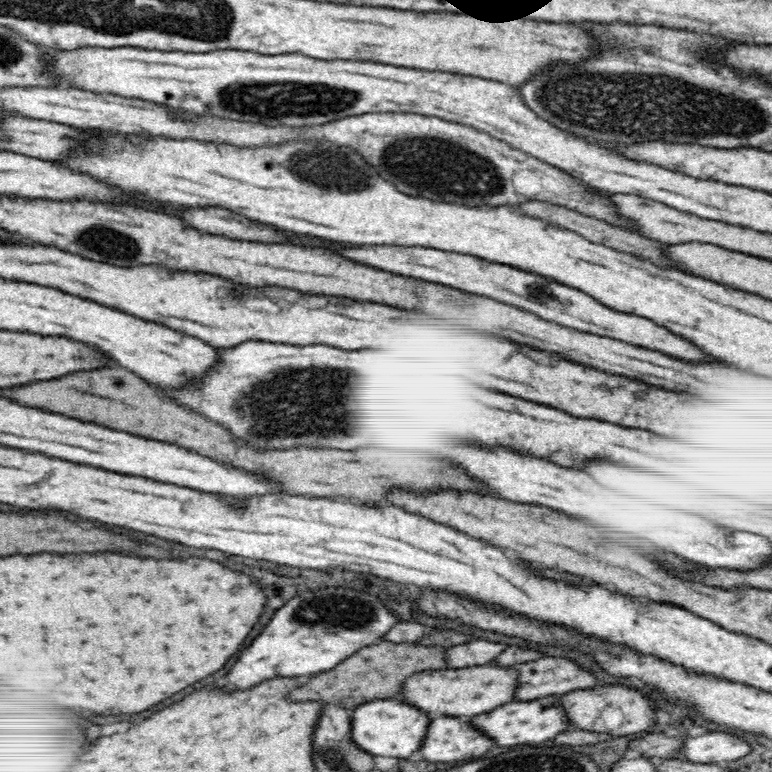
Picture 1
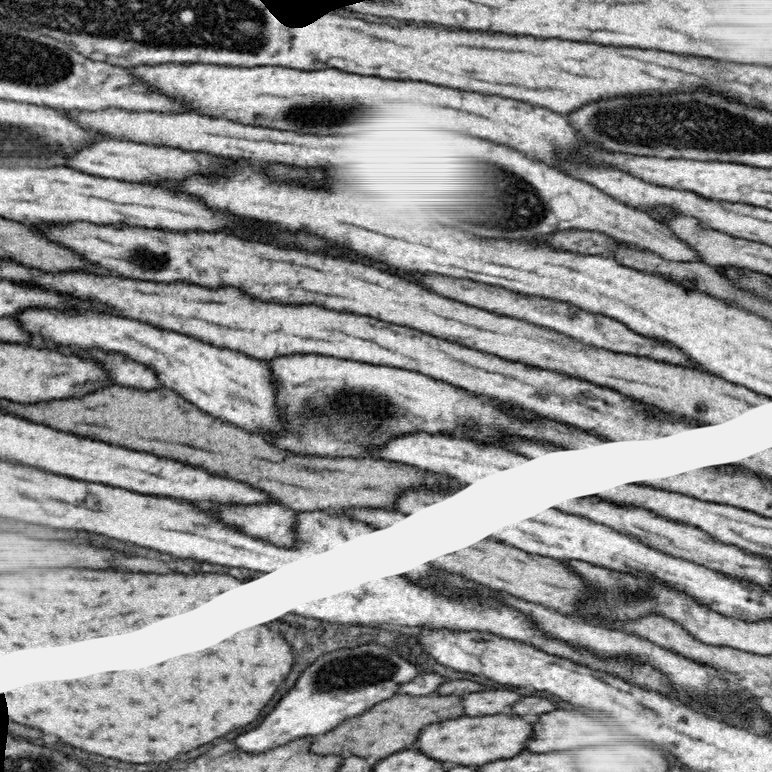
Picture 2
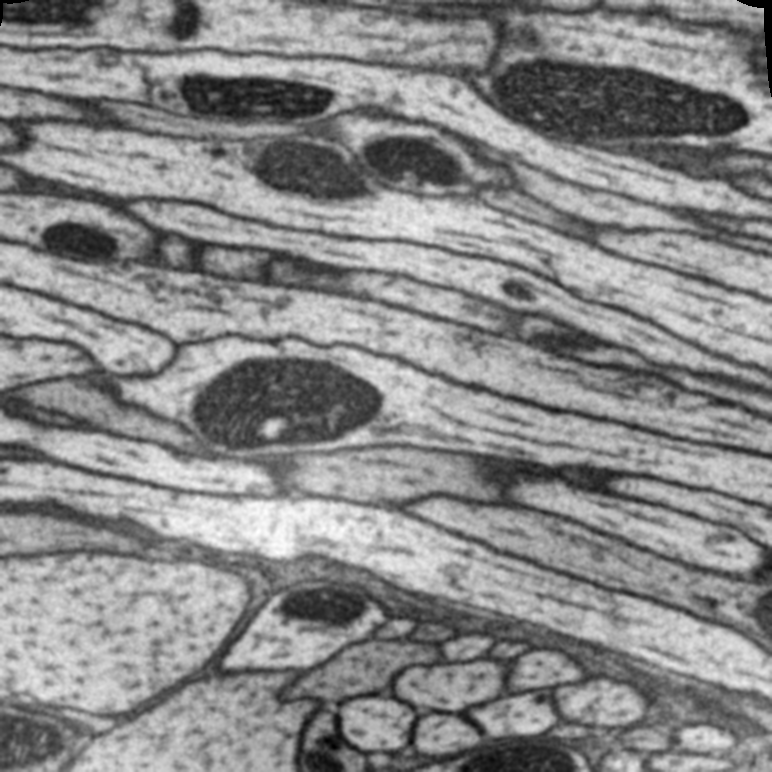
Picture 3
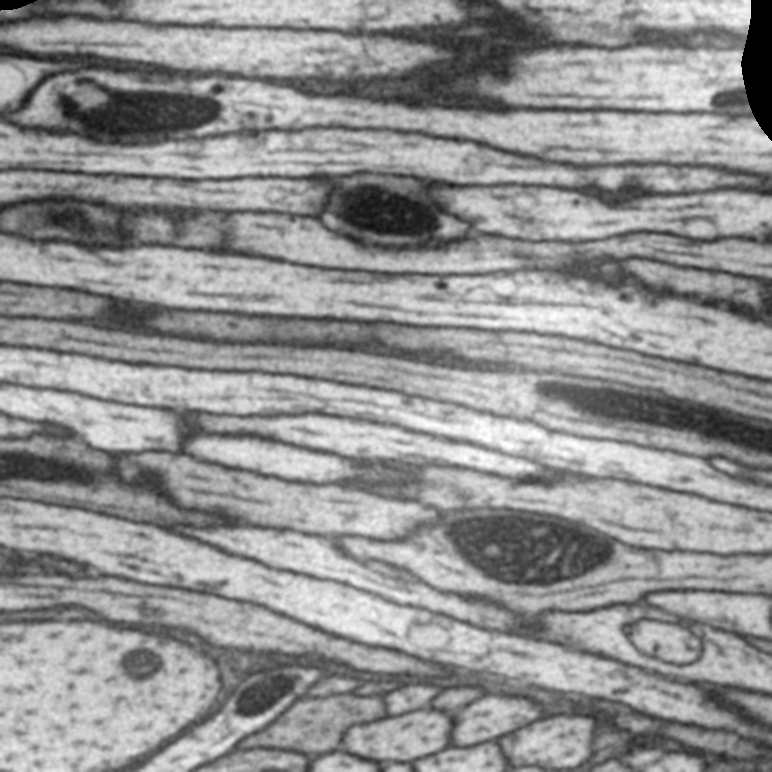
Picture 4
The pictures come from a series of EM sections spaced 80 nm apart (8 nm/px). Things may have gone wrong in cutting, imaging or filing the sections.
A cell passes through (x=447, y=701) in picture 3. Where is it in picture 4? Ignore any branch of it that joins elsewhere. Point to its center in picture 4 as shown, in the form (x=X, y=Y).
(x=402, y=739)

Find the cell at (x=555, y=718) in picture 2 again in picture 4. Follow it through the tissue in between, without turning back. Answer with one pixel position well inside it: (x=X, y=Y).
(x=487, y=718)

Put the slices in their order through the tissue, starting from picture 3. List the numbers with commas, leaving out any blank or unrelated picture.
3, 1, 2, 4

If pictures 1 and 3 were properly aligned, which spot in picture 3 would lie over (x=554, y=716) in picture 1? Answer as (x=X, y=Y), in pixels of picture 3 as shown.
(x=534, y=713)

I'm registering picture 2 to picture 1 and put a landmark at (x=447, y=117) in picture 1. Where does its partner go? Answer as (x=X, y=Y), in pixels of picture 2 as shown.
(x=484, y=138)

